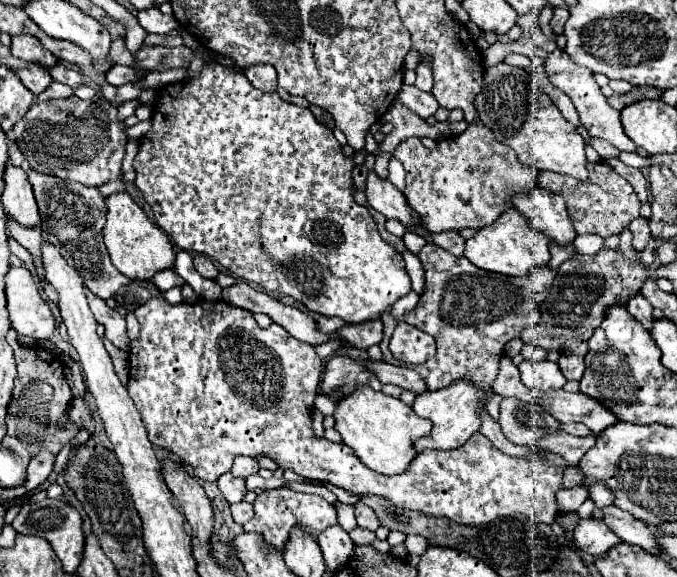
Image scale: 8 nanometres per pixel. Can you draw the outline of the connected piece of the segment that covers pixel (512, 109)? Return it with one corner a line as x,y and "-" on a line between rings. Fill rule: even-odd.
506,62
488,68
484,72
484,88
476,96
476,108
480,120
494,132
498,142
508,144
524,166
536,172
550,170
586,180
588,160
584,138
562,116
558,106
530,80
524,68
514,68

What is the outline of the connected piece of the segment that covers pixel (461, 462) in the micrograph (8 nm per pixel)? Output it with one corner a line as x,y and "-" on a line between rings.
158,296
138,306
134,314
140,322
140,336
130,344
128,394
142,416
150,442
168,448
190,464
194,476
200,480
218,480
224,472
230,472
232,460
240,454
252,458
266,454
274,458
282,470
290,468
300,476
330,482
354,494
376,494
390,500
394,506
430,516
446,516
458,524
480,526
500,516
510,516
512,512
536,516
540,522
550,524
558,514
556,492
562,484
562,470
536,456
506,456
482,434
474,434
464,446
454,450
420,452
408,470
398,476
380,476
366,468
350,446
316,436
312,430
312,410
324,364
310,344
294,340
280,324
264,330
256,324
252,312
234,308
234,304
226,304
224,300
170,304
164,296

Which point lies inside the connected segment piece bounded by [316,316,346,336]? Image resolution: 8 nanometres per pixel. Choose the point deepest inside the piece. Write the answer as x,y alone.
325,324

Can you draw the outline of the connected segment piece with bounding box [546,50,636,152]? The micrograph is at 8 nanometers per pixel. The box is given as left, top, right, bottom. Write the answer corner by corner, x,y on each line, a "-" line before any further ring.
554,50
546,58
546,74
548,74
550,82
556,88
560,88
564,94
570,96
570,100
574,102
574,106
576,106
576,110
580,114
580,120
586,126
586,130
590,132
590,136
604,138
612,146
616,146
618,150
628,150
628,152
636,150
636,144
632,144
628,140
628,136
624,134
624,128
620,124
620,110
610,108
608,98
602,94
600,86
596,84
594,74
590,72
590,68
580,68
580,64
574,64
574,60
570,60
570,56
566,56
564,50

